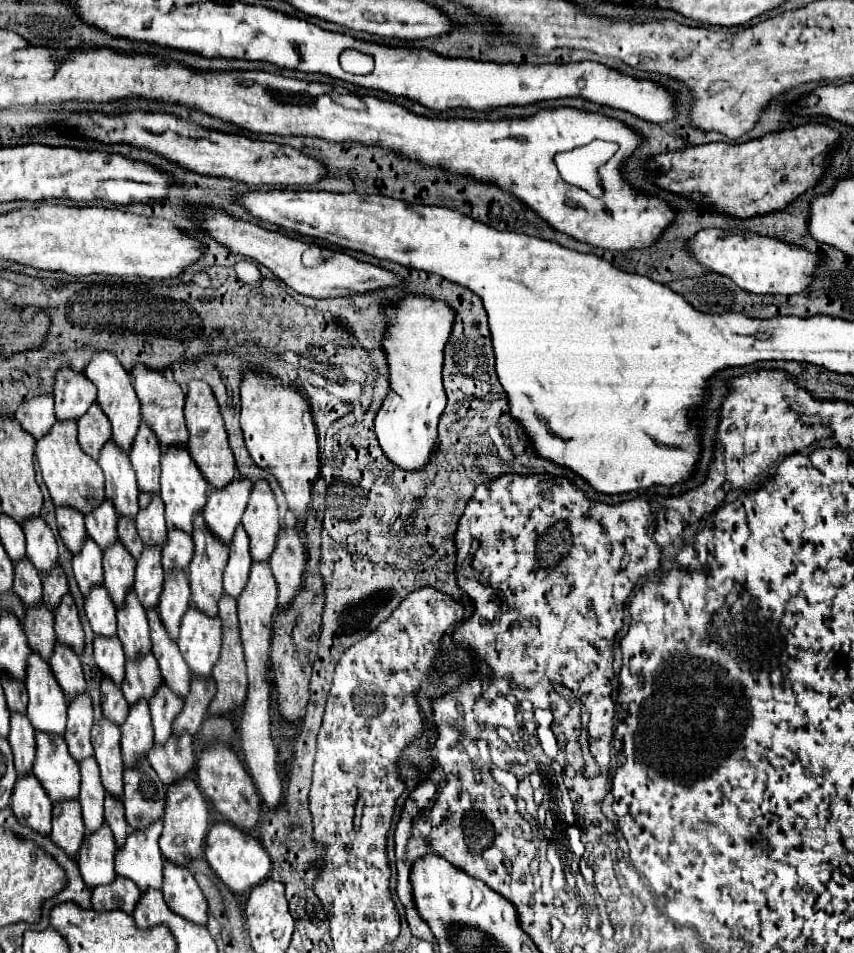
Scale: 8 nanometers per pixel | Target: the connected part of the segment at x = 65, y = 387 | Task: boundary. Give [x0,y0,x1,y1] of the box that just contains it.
[55,368,95,420]

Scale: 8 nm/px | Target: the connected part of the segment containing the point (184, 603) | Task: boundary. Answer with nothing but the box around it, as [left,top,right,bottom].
[157,572,189,642]

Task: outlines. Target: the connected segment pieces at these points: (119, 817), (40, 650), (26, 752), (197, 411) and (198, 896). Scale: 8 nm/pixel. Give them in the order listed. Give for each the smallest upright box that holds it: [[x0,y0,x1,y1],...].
[[105,798,127,848],[23,604,55,662],[7,714,35,776],[185,380,237,490],[163,862,207,924]]

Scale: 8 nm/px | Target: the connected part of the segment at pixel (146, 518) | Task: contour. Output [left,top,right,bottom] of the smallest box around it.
[135,494,167,548]

